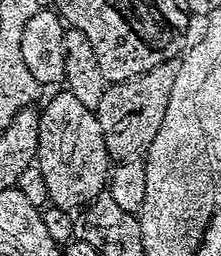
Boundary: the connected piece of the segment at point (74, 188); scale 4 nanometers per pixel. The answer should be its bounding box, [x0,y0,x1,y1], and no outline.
[37,93,111,207]

